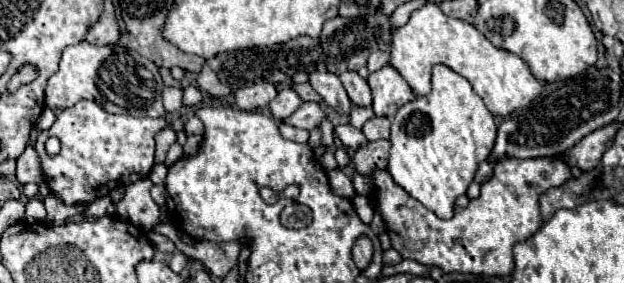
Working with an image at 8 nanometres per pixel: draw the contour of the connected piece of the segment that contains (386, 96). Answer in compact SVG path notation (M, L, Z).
M391 65L369 75L369 87L373 91L373 111L375 115L393 117L401 105L415 99L407 81L399 75L399 71Z

